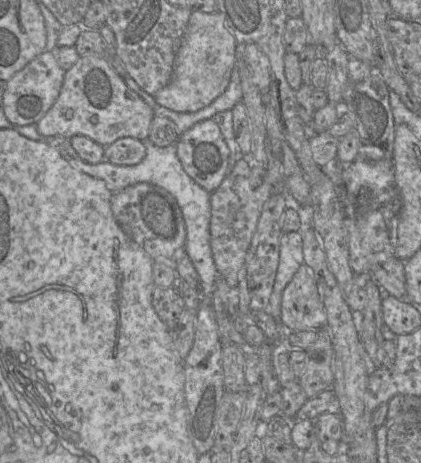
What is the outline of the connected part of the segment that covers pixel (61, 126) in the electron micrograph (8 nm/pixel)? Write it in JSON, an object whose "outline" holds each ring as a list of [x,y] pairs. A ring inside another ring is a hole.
{"outline":[[[80,56],[77,62],[65,72],[58,98],[45,116],[37,122],[36,128],[42,136],[62,136],[70,139],[76,135],[83,135],[106,147],[124,137],[148,139],[154,116],[153,109],[127,86],[124,79],[106,60],[95,56]]]}

